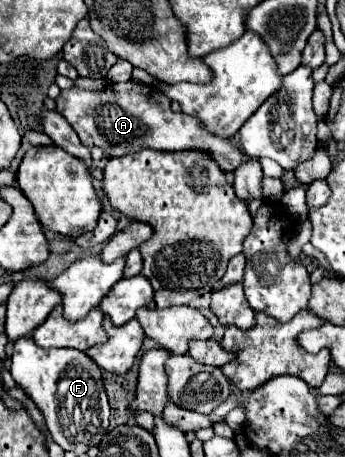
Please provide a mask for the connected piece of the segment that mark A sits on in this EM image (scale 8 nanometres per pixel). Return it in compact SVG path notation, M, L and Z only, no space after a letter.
M135 81L113 83L101 91L87 91L79 87L71 87L59 93L55 99L57 111L69 121L69 125L79 135L81 143L87 149L101 147L105 155L117 157L135 153L143 147L151 147L157 151L183 151L183 149L201 149L211 153L211 157L219 163L223 171L233 171L247 155L233 147L229 139L221 139L205 129L197 117L185 113L173 113L171 101L157 93L151 85L141 85Z

